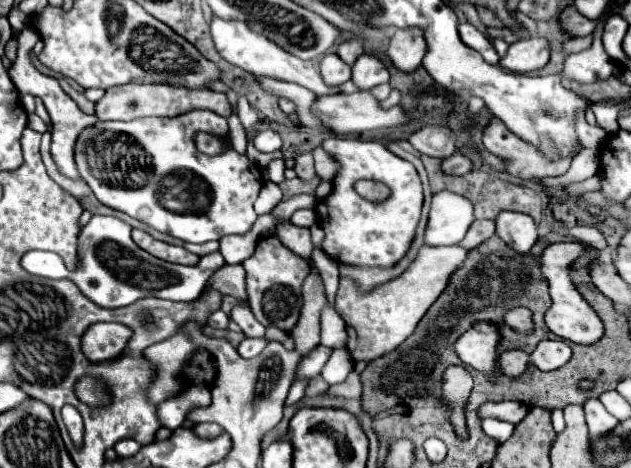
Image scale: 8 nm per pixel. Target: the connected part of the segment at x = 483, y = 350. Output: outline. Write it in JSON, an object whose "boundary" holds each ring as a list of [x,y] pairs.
{"boundary":[[[476,323],[464,335],[460,335],[454,351],[462,363],[484,371],[488,377],[494,377],[498,337],[500,335],[492,323]]]}

